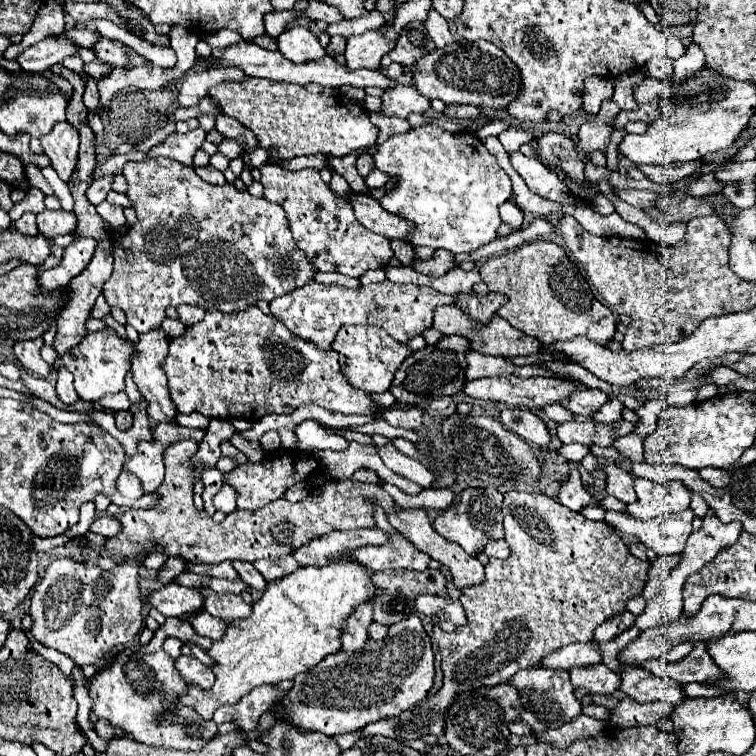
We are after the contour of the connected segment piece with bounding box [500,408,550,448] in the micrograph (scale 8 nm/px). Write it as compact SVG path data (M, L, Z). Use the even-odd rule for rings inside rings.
M508 408L500 412L500 422L518 436L538 436L538 446L548 448L550 432L544 422L526 408Z

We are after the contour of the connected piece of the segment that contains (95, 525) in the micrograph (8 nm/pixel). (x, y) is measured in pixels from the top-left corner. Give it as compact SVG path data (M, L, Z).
M100 516L96 518L92 524L90 524L90 532L94 534L100 534L100 536L106 536L106 538L112 538L120 532L120 524L116 518L110 518L110 516Z

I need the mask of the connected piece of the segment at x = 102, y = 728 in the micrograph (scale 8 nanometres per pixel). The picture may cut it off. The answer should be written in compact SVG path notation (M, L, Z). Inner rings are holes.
M98 720L96 732L98 732L98 736L100 736L102 740L106 740L106 742L114 740L116 736L124 736L124 730L122 730L122 728L112 728L112 724L108 724L106 720Z

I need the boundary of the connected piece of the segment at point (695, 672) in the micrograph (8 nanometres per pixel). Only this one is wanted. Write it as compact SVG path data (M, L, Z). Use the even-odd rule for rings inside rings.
M690 640L694 644L692 654L686 656L680 662L668 662L666 658L656 658L656 660L646 660L644 664L636 664L656 676L676 680L678 684L688 684L688 682L704 682L706 678L714 678L720 670L714 664L714 660L708 656L706 643L702 641Z

